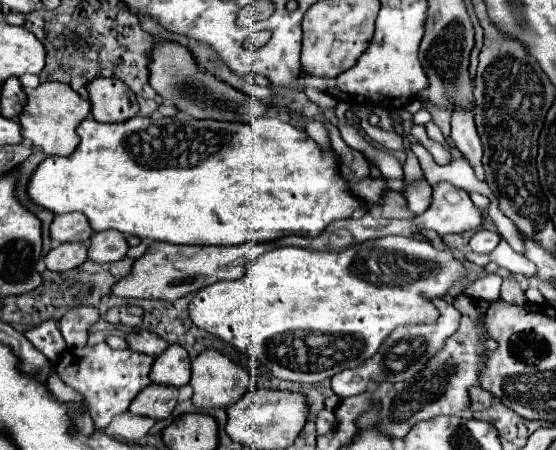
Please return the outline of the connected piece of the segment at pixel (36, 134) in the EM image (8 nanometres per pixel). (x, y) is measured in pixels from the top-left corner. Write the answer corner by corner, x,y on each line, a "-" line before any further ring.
45,81
35,89
25,87
25,93
27,93
27,105
19,115
23,139
43,149
45,155
61,155
61,157
71,155
71,151
75,151
79,143
79,137
75,135
77,125
91,113
87,99
75,93
67,83
59,81

